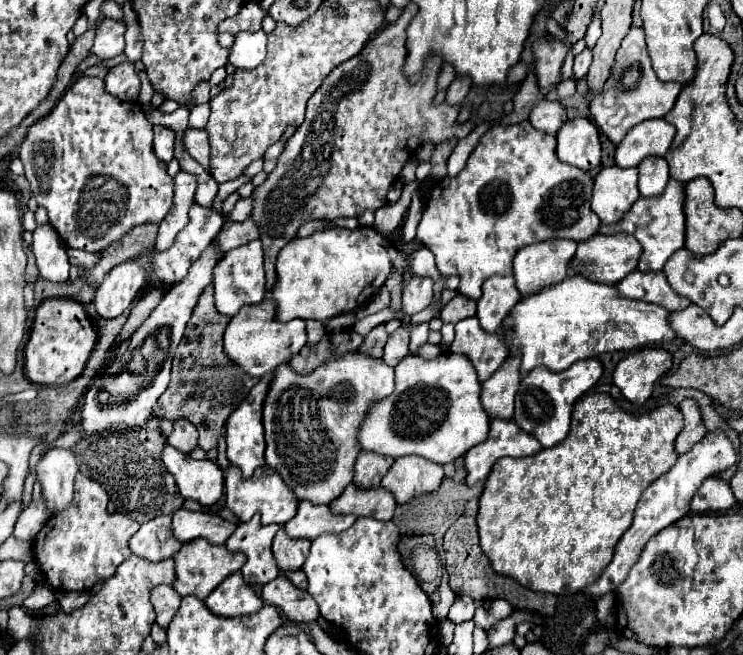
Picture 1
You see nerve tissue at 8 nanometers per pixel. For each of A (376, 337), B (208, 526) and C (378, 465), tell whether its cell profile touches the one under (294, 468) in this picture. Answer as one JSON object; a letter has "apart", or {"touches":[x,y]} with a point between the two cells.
{"A":{"touches":[368,355]},"B":"apart","C":{"touches":[354,466]}}

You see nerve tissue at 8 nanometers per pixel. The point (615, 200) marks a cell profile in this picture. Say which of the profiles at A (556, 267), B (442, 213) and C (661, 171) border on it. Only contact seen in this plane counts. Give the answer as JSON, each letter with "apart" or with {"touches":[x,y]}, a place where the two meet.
{"A":"apart","B":{"touches":[590,202]},"C":{"touches":[636,182]}}

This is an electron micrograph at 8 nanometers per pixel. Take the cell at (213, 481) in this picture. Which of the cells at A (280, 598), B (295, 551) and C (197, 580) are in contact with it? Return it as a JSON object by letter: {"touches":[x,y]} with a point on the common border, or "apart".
{"A":"apart","B":"apart","C":"apart"}

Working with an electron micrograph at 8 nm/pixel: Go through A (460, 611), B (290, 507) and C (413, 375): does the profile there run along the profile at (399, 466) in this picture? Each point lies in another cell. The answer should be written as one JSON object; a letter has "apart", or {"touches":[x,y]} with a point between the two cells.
{"A":"apart","B":"apart","C":{"touches":[422,456]}}

